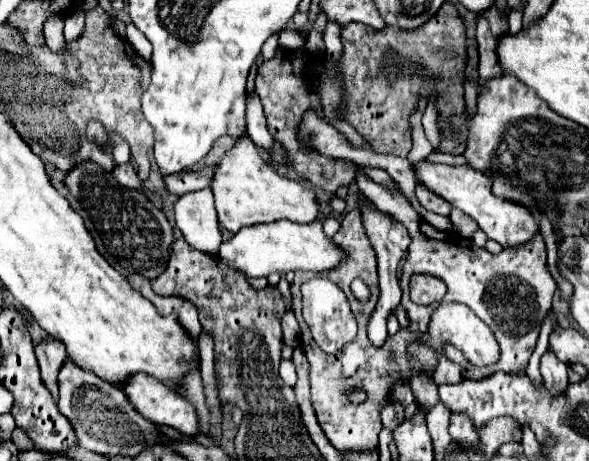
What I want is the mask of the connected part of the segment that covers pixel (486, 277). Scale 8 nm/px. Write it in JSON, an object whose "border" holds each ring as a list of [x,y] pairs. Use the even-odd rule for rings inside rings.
{"border":[[[357,176],[359,190],[369,196],[369,200],[385,214],[391,214],[397,222],[401,222],[409,230],[409,250],[407,250],[407,262],[403,266],[403,278],[401,278],[401,290],[403,290],[403,306],[411,320],[411,330],[425,332],[431,322],[431,312],[439,308],[443,302],[461,302],[471,306],[473,312],[493,330],[499,346],[501,346],[501,358],[485,368],[475,368],[463,360],[463,354],[457,352],[453,346],[447,346],[445,352],[451,360],[455,360],[463,368],[465,378],[483,378],[491,376],[497,370],[503,372],[517,372],[523,370],[535,350],[539,330],[545,318],[545,312],[551,308],[551,298],[555,292],[555,280],[551,278],[547,270],[547,254],[545,254],[545,242],[541,234],[535,234],[527,244],[519,244],[515,248],[503,248],[499,254],[491,254],[485,248],[477,248],[469,238],[459,236],[455,230],[437,230],[423,222],[419,214],[413,210],[411,202],[401,194],[401,190],[391,190],[383,184],[371,182],[363,176]],[[415,274],[427,274],[435,276],[445,282],[447,294],[441,302],[419,306],[411,302],[409,298],[409,280]]]}

